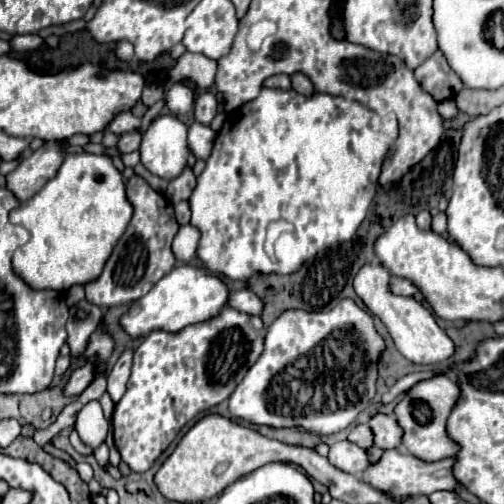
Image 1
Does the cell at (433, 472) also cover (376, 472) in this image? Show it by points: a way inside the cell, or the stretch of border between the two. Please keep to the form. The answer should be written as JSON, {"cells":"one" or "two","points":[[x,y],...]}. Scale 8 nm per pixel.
{"cells":"one","points":[[404,474]]}

